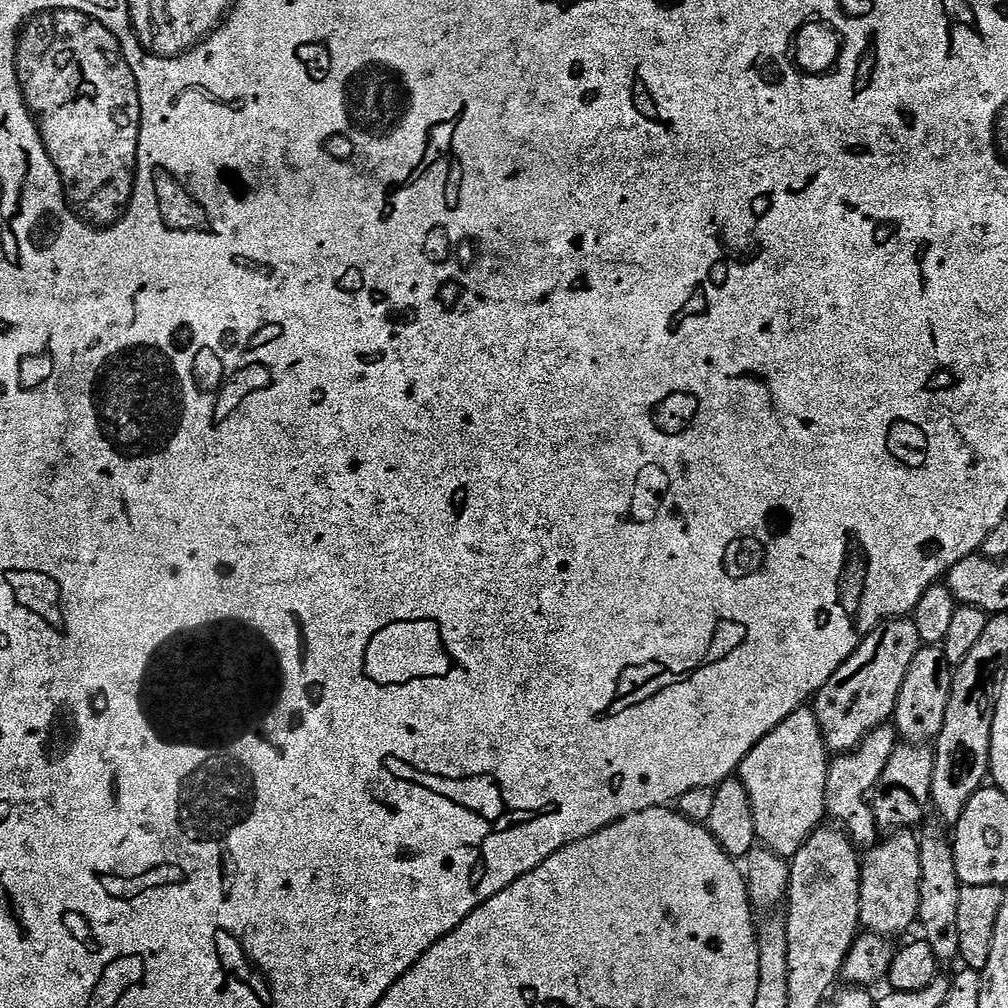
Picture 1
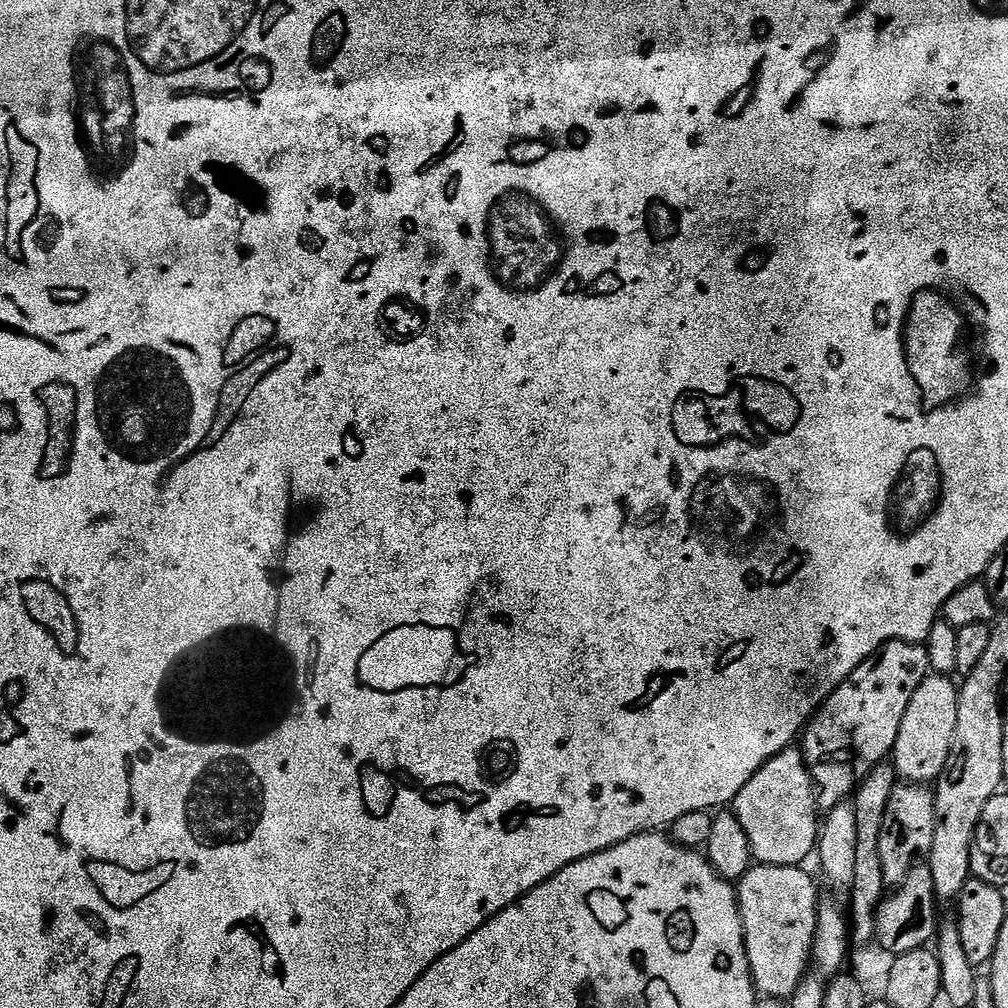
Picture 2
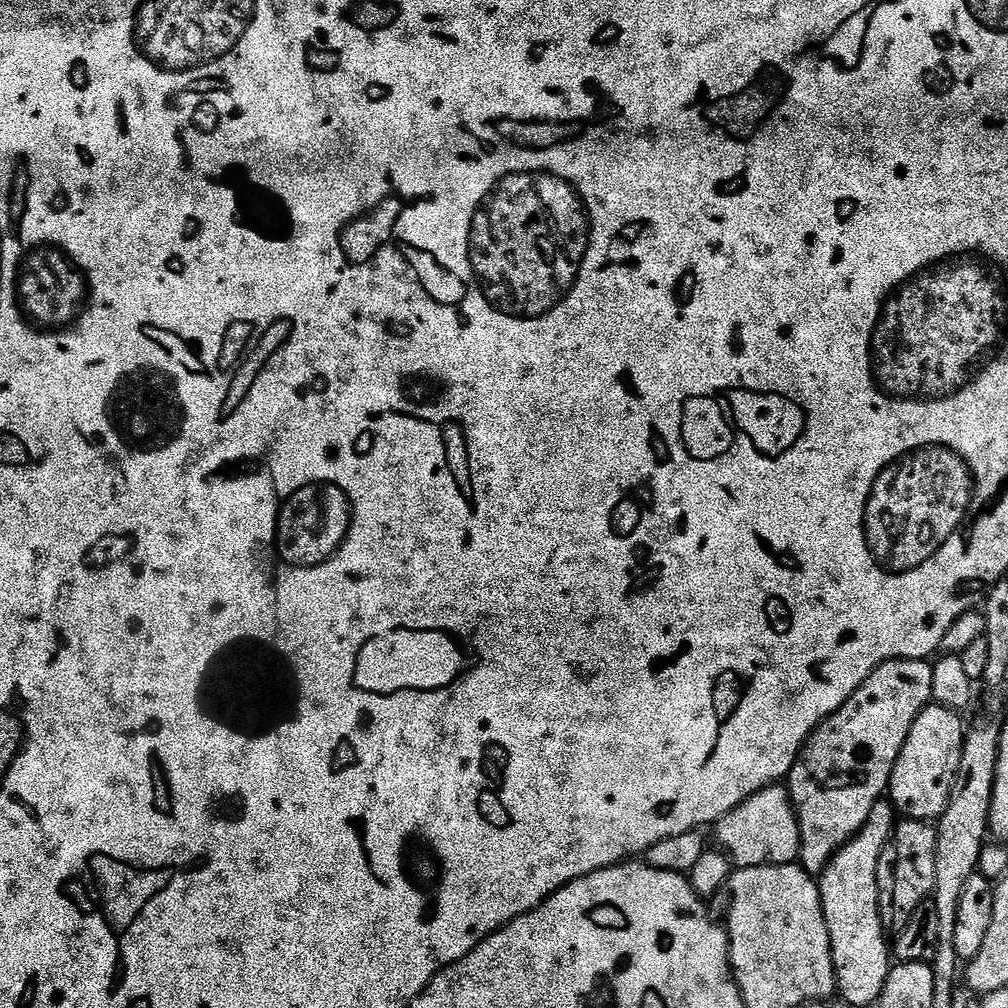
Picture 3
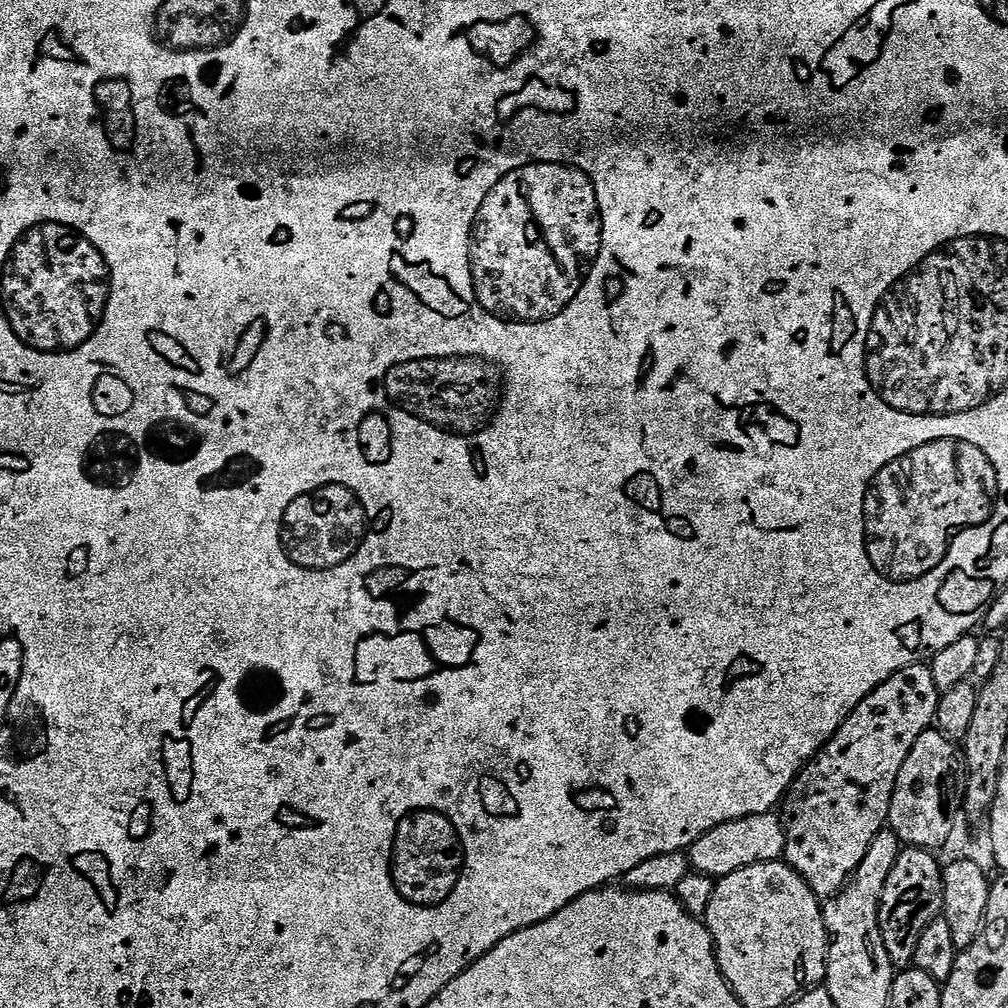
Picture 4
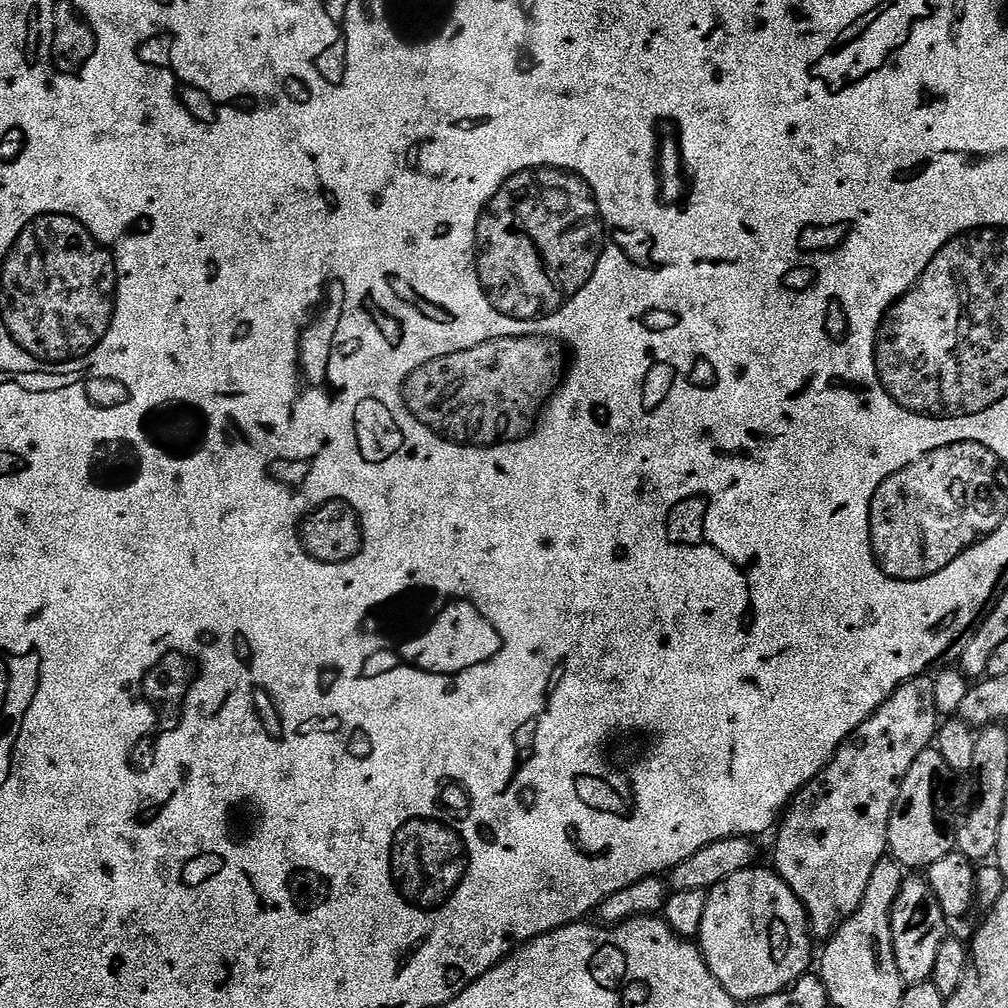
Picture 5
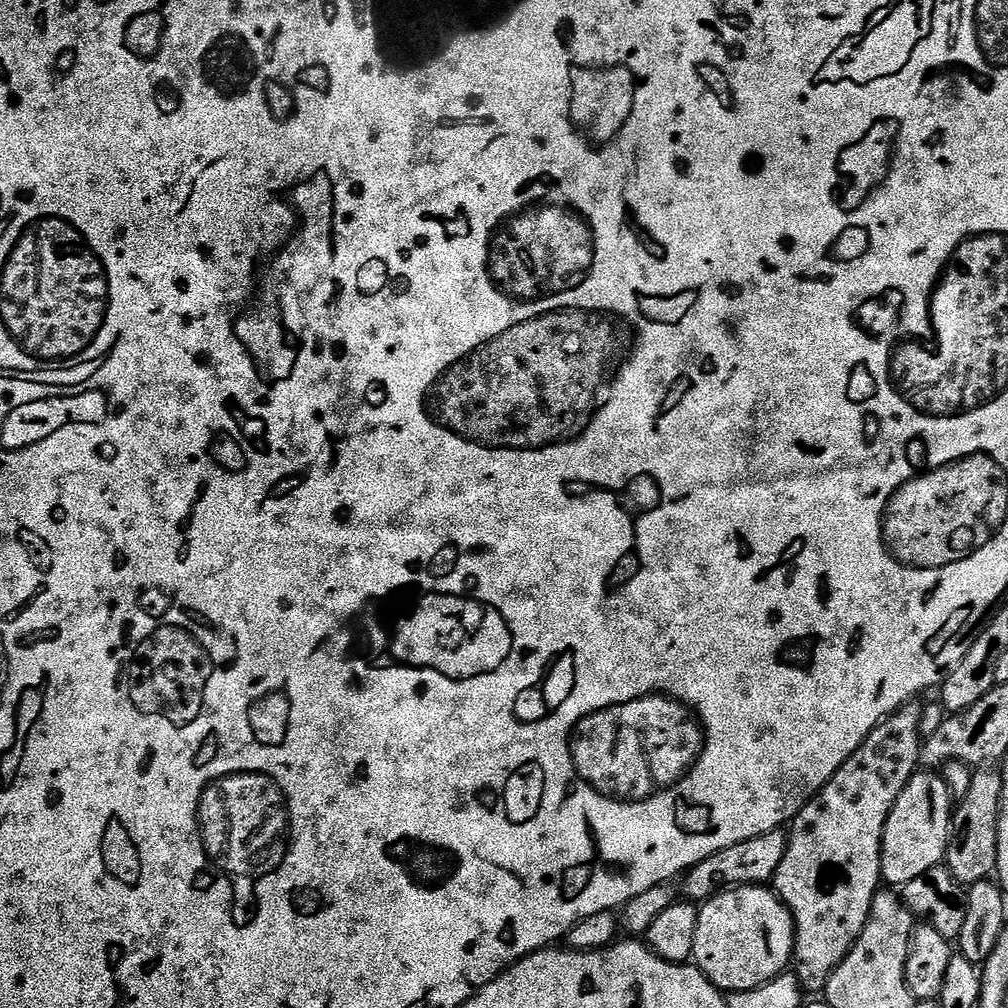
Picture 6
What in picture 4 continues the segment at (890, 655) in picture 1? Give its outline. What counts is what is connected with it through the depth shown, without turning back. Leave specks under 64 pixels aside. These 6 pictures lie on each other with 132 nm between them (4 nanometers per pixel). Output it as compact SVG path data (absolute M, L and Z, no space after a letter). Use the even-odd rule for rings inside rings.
M921 662L918 664L911 664L902 670L898 670L898 674L886 678L886 682L882 682L880 686L874 689L874 691L848 715L846 722L842 722L842 726L838 731L824 743L823 748L821 748L820 751L804 765L800 773L796 775L795 782L790 785L782 801L782 809L784 808L784 812L782 811L782 823L784 826L783 859L806 883L808 883L810 890L816 896L821 898L837 896L838 893L840 893L840 889L843 888L844 883L851 878L854 874L854 870L858 868L858 862L862 862L862 858L866 856L866 850L870 848L870 842L874 842L874 838L886 827L888 815L890 814L890 802L894 794L894 786L898 782L898 770L902 770L902 762L906 762L906 754L910 754L914 742L918 742L920 735L933 727L941 695L940 688L934 686L934 674L927 663Z

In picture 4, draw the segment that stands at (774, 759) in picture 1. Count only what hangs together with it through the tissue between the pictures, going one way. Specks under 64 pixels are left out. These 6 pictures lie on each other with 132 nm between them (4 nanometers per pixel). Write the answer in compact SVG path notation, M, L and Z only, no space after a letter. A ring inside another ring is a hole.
M775 811L747 816L714 826L714 830L702 834L702 838L698 838L698 842L687 849L687 853L689 865L702 875L713 878L729 876L734 874L734 870L742 870L746 866L780 860L784 854L784 826Z

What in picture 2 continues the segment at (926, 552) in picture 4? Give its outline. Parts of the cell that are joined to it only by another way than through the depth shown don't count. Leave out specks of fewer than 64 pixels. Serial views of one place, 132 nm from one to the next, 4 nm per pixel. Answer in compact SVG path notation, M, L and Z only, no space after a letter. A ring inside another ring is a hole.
M912 448L912 452L904 456L904 464L900 464L900 472L896 472L892 488L888 488L888 504L884 504L884 532L892 532L896 540L912 540L912 536L928 532L928 524L940 516L940 504L944 504L944 464L940 464L940 452L932 452L932 448Z

